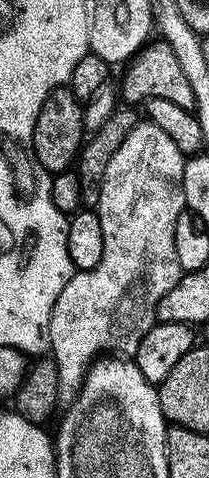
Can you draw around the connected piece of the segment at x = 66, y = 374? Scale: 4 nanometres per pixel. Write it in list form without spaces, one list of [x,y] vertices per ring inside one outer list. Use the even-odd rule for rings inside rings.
[[[141,123],[130,131],[130,139],[122,143],[122,151],[110,159],[106,179],[102,183],[102,199],[98,212],[102,231],[106,235],[106,255],[94,271],[77,272],[66,291],[54,303],[50,323],[52,336],[51,356],[60,369],[60,400],[71,403],[80,394],[89,369],[105,355],[119,355],[124,359],[135,358],[142,339],[158,324],[156,308],[174,287],[178,287],[182,270],[178,251],[174,247],[174,231],[178,231],[178,215],[186,212],[184,204],[184,162],[182,151],[170,140],[170,135],[150,123]]]

